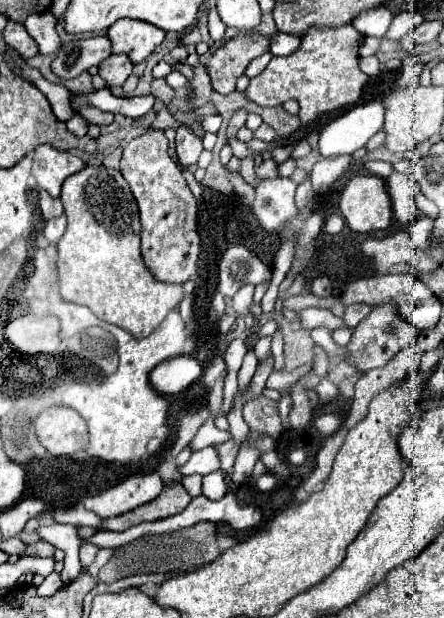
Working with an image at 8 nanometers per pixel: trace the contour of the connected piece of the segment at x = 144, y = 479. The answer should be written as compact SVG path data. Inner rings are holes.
M158 471L148 473L148 475L132 475L120 485L94 495L94 497L85 497L82 505L102 519L122 515L126 511L132 511L140 507L142 503L148 503L162 491L162 479Z

